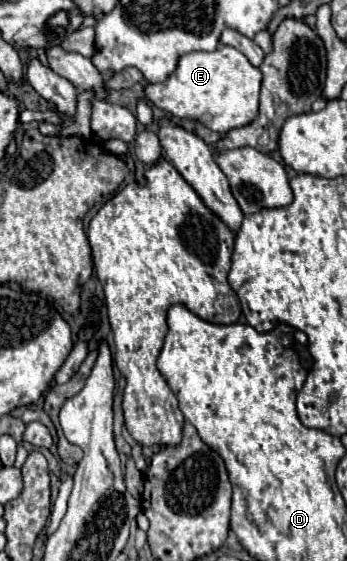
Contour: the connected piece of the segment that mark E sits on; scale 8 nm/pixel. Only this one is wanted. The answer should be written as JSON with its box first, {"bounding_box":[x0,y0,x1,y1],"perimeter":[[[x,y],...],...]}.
{"bounding_box":[146,44,262,132],"perimeter":[[[220,44],[214,52],[190,52],[178,62],[178,68],[162,84],[150,84],[146,98],[160,110],[178,116],[192,118],[216,132],[230,132],[234,128],[250,124],[258,114],[258,94],[262,84],[260,68],[252,66],[242,52]]]}

